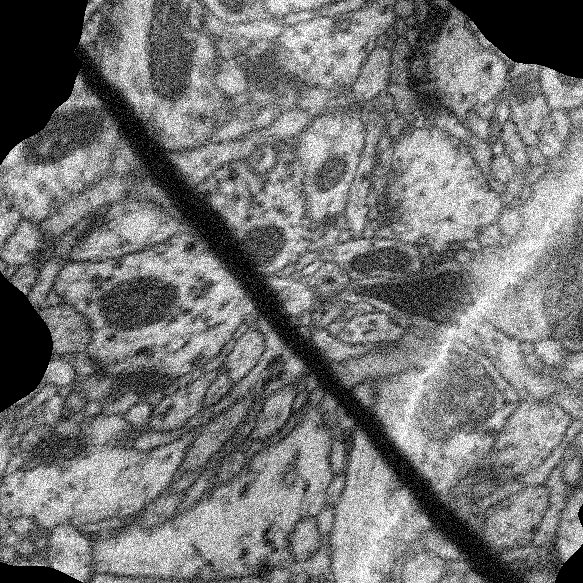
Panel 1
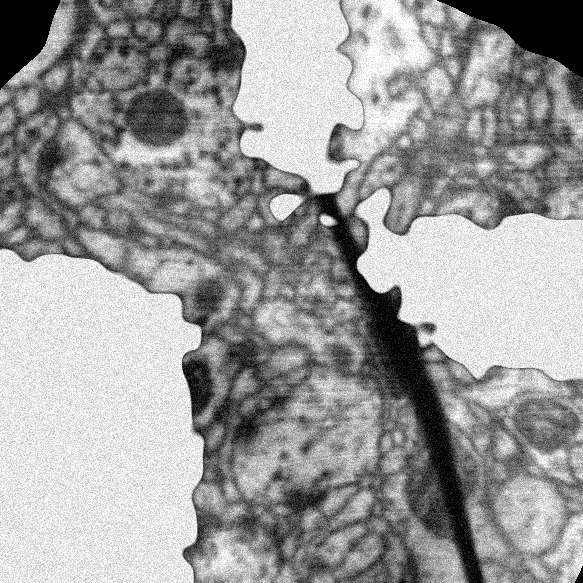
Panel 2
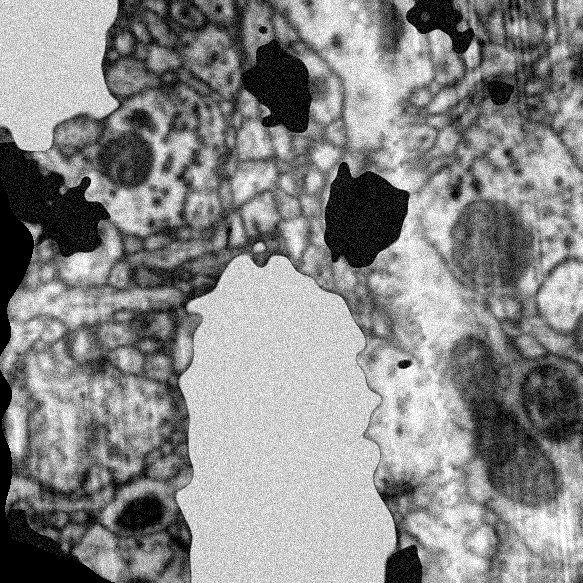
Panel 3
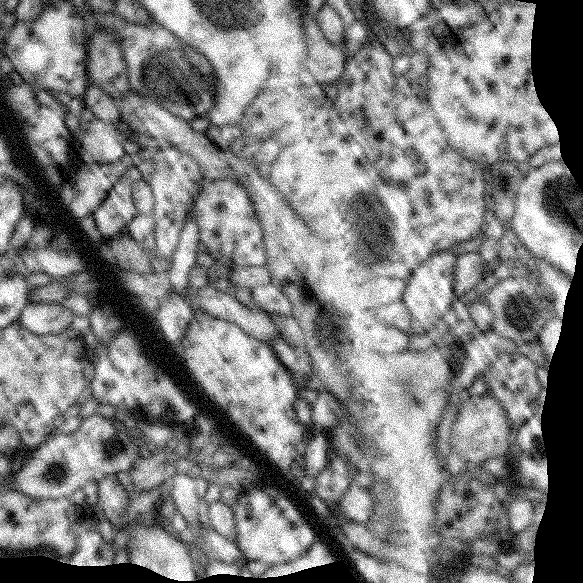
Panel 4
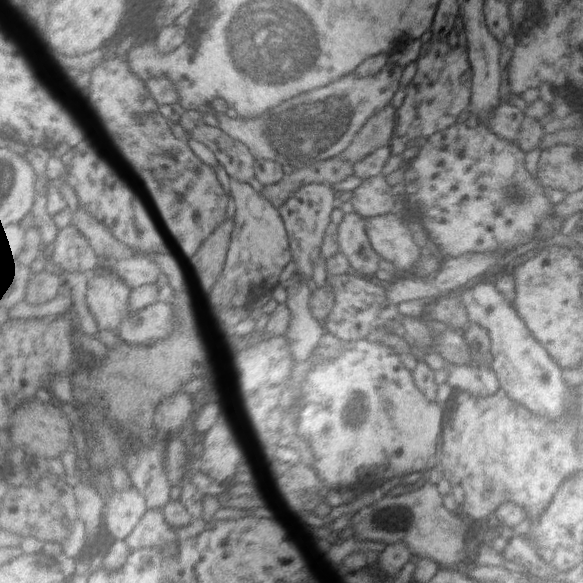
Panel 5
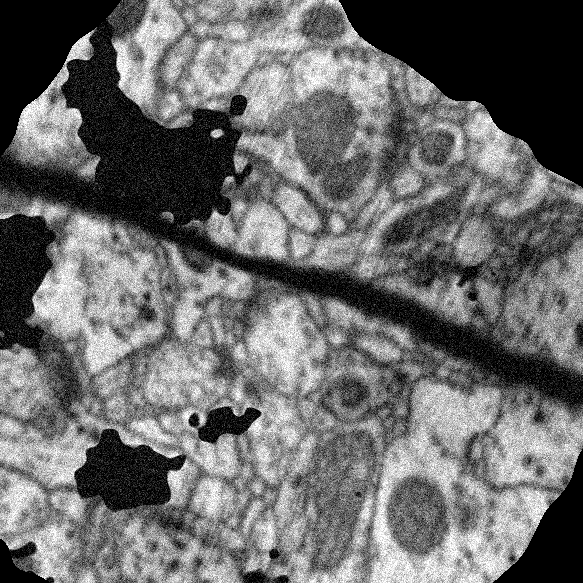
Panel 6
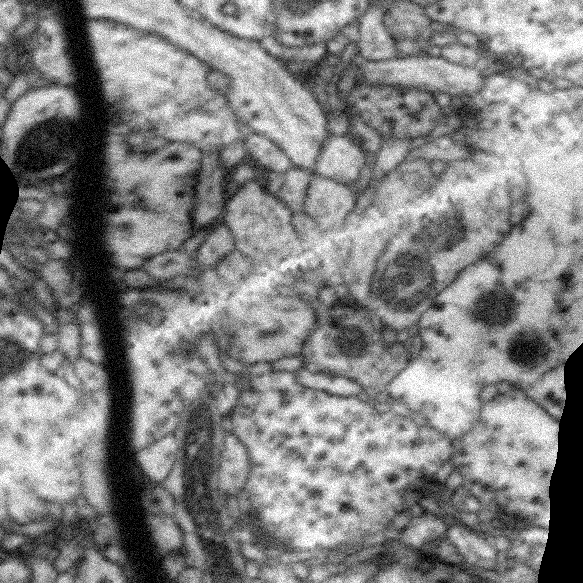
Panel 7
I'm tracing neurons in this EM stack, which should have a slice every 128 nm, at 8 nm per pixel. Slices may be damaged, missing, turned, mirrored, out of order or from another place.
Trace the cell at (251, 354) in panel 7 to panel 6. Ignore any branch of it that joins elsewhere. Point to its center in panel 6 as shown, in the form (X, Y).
(287, 349)

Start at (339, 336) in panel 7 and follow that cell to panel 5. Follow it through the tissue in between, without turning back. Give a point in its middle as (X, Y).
(238, 160)

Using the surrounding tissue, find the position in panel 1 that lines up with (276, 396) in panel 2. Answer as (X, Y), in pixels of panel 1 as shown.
(374, 210)

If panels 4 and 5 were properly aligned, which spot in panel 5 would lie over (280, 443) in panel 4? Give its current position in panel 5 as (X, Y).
(217, 446)

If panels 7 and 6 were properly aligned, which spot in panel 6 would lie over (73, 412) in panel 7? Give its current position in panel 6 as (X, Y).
(169, 104)

